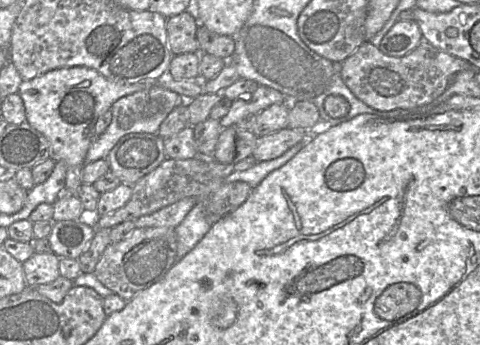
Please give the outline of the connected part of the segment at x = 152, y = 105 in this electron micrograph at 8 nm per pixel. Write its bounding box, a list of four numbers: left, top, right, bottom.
[86,84,187,162]

